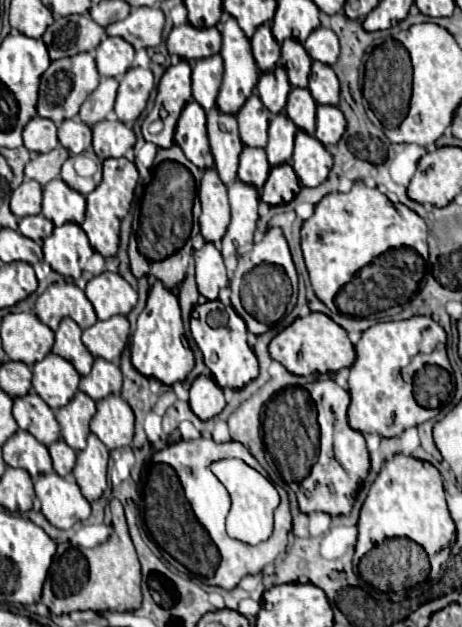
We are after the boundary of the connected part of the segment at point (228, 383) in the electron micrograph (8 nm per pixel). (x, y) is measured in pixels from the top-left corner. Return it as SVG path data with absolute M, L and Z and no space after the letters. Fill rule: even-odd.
M220 300L196 306L194 314L192 314L192 320L190 320L190 328L192 328L192 336L194 336L196 344L198 344L198 348L204 354L204 364L210 368L212 378L218 382L220 388L238 390L238 388L244 388L250 380L254 380L258 376L258 360L256 360L254 352L250 350L250 346L246 342L246 334L248 334L246 324L232 308L224 310ZM212 310L220 310L220 314L226 314L228 316L226 322L220 324L220 326L212 326L208 322L208 314Z

